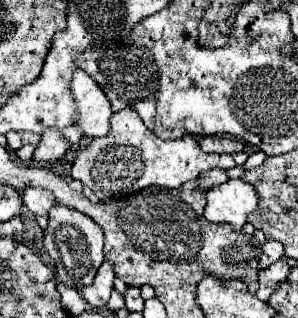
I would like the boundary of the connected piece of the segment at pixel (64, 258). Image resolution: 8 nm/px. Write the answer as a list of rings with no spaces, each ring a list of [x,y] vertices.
[[[56,204],[50,210],[50,224],[44,230],[44,248],[54,260],[54,270],[62,284],[74,286],[76,290],[90,286],[104,258],[102,242],[104,242],[102,228],[94,220],[90,220],[86,214],[74,208],[68,208],[64,204]]]

